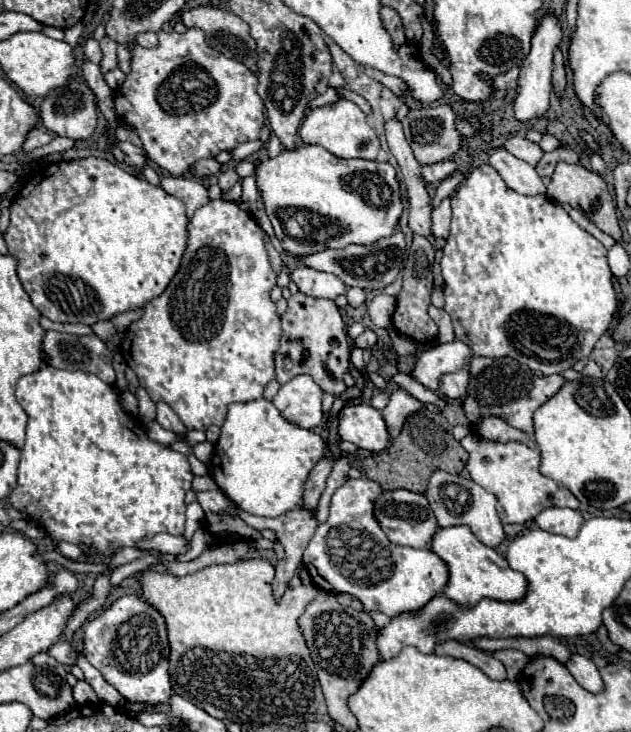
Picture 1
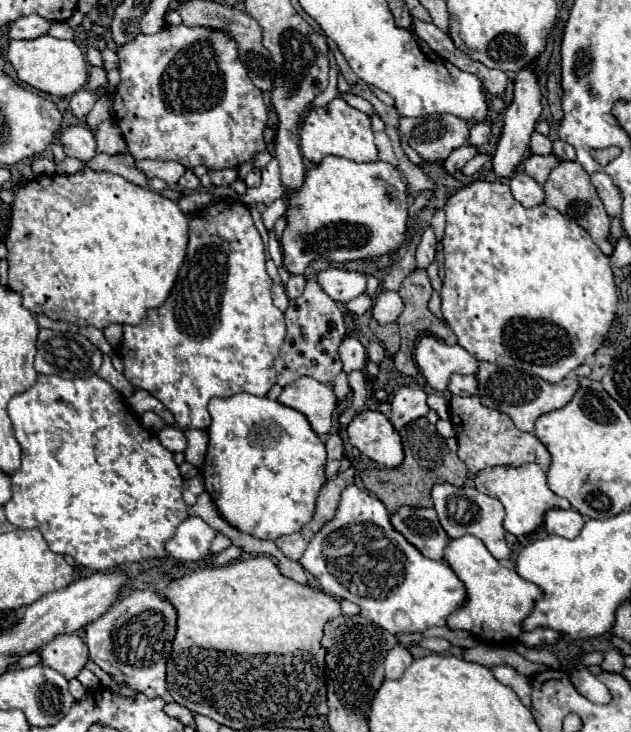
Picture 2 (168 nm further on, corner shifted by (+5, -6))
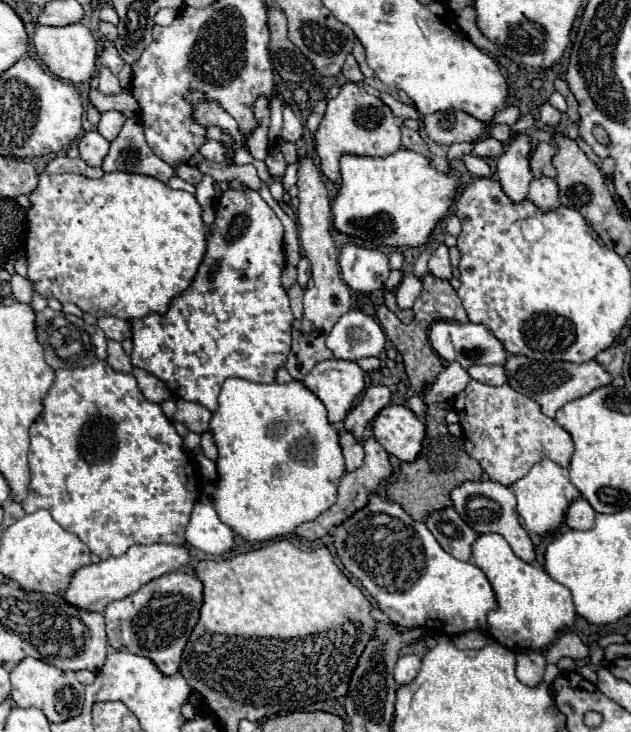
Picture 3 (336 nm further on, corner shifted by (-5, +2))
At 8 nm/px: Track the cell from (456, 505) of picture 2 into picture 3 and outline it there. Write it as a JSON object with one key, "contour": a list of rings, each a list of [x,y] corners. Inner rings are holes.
{"contour":[[[492,480],[464,482],[460,488],[452,490],[452,502],[454,502],[456,512],[462,516],[462,520],[470,528],[474,528],[478,534],[490,534],[490,532],[500,534],[506,538],[506,542],[512,546],[512,550],[518,558],[522,558],[524,562],[530,562],[530,564],[536,560],[534,544],[532,544],[530,536],[526,534],[526,530],[518,522],[516,496],[508,486],[502,486],[502,484],[492,482]]]}

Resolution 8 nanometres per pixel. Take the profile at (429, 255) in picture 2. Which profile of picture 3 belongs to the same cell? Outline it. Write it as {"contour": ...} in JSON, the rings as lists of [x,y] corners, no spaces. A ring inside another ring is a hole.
{"contour":[[[444,244],[438,246],[438,250],[434,252],[434,256],[428,262],[430,272],[436,278],[444,278],[444,280],[452,280],[452,268],[450,268],[450,258],[448,258],[448,248]]]}

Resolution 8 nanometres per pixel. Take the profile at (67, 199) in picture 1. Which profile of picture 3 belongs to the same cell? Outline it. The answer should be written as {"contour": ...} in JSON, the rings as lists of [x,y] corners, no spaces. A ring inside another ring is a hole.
{"contour":[[[110,172],[104,174],[100,180],[92,180],[86,176],[78,174],[40,174],[40,182],[36,190],[30,194],[32,206],[28,208],[28,244],[26,244],[26,260],[28,260],[28,278],[34,282],[34,292],[42,294],[44,298],[58,298],[62,304],[72,302],[76,304],[82,312],[88,312],[96,318],[100,316],[118,316],[122,320],[134,320],[134,318],[144,318],[152,312],[164,314],[170,308],[172,298],[180,296],[194,280],[198,266],[204,258],[206,252],[206,236],[208,228],[202,222],[202,208],[196,200],[194,194],[174,190],[168,184],[152,178],[152,176],[142,176],[142,174],[128,174],[128,172]]]}

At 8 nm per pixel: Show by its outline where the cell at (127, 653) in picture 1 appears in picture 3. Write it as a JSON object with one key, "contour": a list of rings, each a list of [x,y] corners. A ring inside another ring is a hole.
{"contour":[[[170,572],[144,584],[138,592],[106,606],[106,634],[114,648],[126,648],[134,654],[148,656],[164,674],[180,668],[182,652],[188,644],[202,608],[202,582],[194,574]]]}

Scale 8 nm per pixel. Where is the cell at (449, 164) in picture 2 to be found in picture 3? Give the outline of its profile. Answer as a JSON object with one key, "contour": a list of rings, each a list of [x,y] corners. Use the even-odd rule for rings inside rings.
{"contour":[[[488,138],[488,140],[478,142],[474,146],[474,150],[472,150],[472,154],[474,156],[480,156],[480,158],[488,158],[488,156],[498,158],[502,152],[504,152],[504,144],[498,142],[498,140],[494,140],[494,138]]]}

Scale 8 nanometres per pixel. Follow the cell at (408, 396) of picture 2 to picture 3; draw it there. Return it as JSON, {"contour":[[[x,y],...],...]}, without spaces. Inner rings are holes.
{"contour":[[[450,362],[450,364],[440,372],[438,380],[424,392],[424,400],[426,400],[426,404],[450,400],[450,398],[454,398],[458,392],[462,392],[462,388],[466,388],[468,382],[470,382],[468,370],[464,370],[458,362]]]}

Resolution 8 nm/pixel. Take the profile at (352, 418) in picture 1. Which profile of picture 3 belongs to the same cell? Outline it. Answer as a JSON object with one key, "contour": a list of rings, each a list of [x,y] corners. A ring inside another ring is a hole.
{"contour":[[[390,404],[376,416],[372,432],[388,454],[402,462],[414,462],[422,448],[426,426],[410,408]]]}

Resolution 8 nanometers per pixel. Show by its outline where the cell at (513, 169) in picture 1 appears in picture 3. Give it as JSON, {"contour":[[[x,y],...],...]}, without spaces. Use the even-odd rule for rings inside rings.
{"contour":[[[538,178],[530,184],[530,202],[534,202],[542,212],[550,212],[560,206],[558,184],[554,178]]]}

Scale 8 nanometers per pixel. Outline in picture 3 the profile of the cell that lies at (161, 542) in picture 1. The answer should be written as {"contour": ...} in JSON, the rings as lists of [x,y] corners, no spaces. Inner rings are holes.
{"contour":[[[202,498],[192,510],[186,542],[208,554],[226,554],[234,546],[234,532],[218,518],[212,502]]]}

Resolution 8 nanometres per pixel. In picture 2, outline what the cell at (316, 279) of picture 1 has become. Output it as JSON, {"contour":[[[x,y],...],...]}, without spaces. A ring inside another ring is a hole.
{"contour":[[[328,268],[316,276],[316,282],[334,302],[348,302],[360,296],[366,288],[366,276],[358,272]]]}

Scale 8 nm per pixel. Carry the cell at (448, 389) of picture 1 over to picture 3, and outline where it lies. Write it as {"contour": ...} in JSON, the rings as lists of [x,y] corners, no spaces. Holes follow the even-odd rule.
{"contour":[[[472,366],[470,376],[482,384],[502,386],[506,384],[506,368],[504,366]]]}

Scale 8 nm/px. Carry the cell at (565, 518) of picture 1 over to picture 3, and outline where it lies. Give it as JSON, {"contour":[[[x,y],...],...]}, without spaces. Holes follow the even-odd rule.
{"contour":[[[584,498],[574,500],[566,512],[566,524],[574,530],[590,530],[594,526],[594,518],[596,512]]]}

